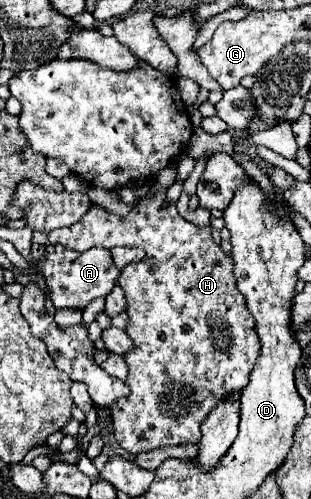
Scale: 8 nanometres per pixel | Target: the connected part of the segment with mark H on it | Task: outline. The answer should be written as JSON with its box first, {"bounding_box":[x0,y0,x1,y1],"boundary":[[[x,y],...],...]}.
{"bounding_box":[32,190,260,454],"boundary":[[[158,190],[152,196],[140,198],[136,206],[126,214],[118,216],[102,206],[92,206],[88,214],[72,224],[70,228],[58,228],[50,234],[36,232],[32,236],[34,244],[62,244],[76,252],[90,250],[94,246],[114,248],[114,246],[136,246],[146,252],[140,264],[130,264],[120,274],[120,286],[126,292],[128,302],[128,326],[126,332],[134,340],[134,350],[128,352],[128,380],[130,396],[116,400],[110,408],[112,426],[116,442],[132,454],[148,452],[162,446],[178,446],[200,440],[200,424],[206,416],[234,392],[248,386],[250,374],[260,358],[260,340],[254,330],[254,320],[248,314],[244,296],[236,288],[232,276],[232,260],[224,250],[212,240],[210,226],[196,226],[184,220],[176,204],[166,204],[166,190]]]}

